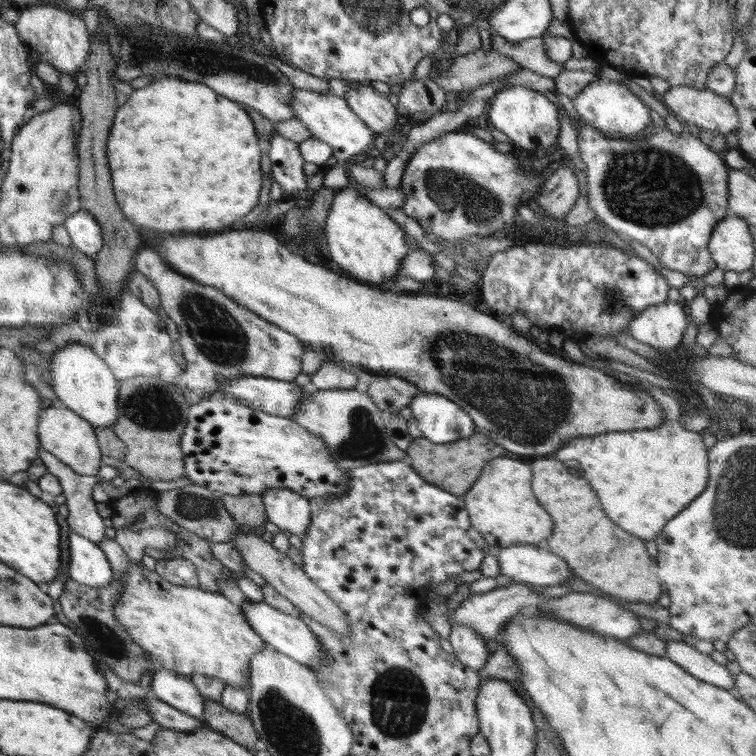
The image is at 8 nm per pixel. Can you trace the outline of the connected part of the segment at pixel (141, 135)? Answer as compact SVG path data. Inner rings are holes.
M181 78L152 81L152 84L148 84L140 90L134 90L130 100L118 110L112 134L108 138L108 162L110 162L110 172L114 176L112 184L114 184L114 192L116 192L116 200L120 204L120 210L126 214L126 218L134 226L144 226L154 232L178 234L178 232L198 232L198 230L224 231L226 228L230 228L230 224L234 224L238 218L248 214L254 206L258 206L258 198L260 198L260 190L262 190L262 168L260 168L262 154L260 154L258 142L253 121L245 112L244 106L217 94L208 86L198 84L198 82L188 82L188 80Z

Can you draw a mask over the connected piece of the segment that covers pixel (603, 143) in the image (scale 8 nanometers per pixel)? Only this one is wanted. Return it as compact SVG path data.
M583 124L579 132L578 147L580 160L588 167L587 171L584 172L587 175L587 202L589 207L595 212L596 218L602 221L604 227L615 231L617 234L622 234L627 240L638 241L645 247L648 247L656 255L656 260L666 266L666 268L691 276L704 277L717 267L710 256L710 251L708 251L710 236L713 234L718 222L728 214L728 183L726 183L726 178L728 178L729 167L725 163L723 155L713 152L700 139L692 136L690 131L684 132L682 136L674 136L667 128L652 128L646 136L641 138L620 138L620 140L612 140L612 138L616 137L602 134L589 124Z

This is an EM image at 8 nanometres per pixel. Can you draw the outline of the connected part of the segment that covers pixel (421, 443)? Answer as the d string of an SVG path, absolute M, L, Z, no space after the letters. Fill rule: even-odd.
M474 433L468 438L446 444L436 444L424 437L414 438L405 451L412 469L418 475L422 475L426 482L459 496L463 496L474 486L474 482L482 474L482 468L490 460L500 458L506 452L503 446L496 444L495 441L492 442L490 438Z

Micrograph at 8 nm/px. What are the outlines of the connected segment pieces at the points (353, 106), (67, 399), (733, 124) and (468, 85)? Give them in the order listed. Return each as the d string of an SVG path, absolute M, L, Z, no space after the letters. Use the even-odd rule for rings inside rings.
M351 82L352 88L345 98L350 109L368 126L374 134L386 134L386 132L394 132L398 126L398 107L392 97L382 96L372 87L360 86L357 87L354 82Z
M70 342L66 348L52 353L50 386L54 390L61 406L68 407L78 416L90 422L90 424L100 426L100 428L110 428L118 420L118 386L119 380L114 373L108 369L102 358L82 346L80 342Z
M686 86L671 87L663 95L662 103L687 125L696 125L724 136L741 128L741 119L726 95L718 96L709 89Z
M478 48L476 52L466 54L466 56L458 56L454 61L449 62L440 71L433 74L433 80L441 90L446 92L454 92L458 97L463 91L474 91L486 84L502 79L510 73L514 73L520 67L514 60L510 60L508 56L500 54L496 50L484 51L483 48Z

